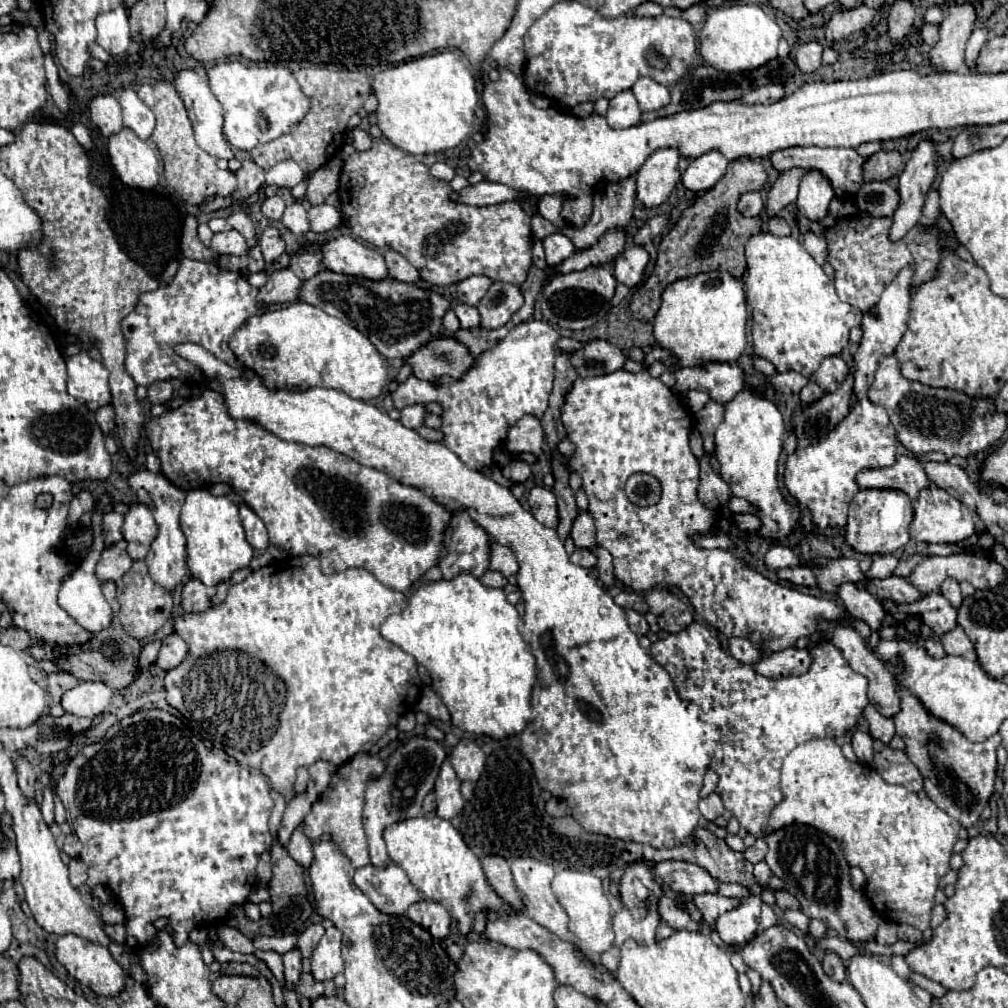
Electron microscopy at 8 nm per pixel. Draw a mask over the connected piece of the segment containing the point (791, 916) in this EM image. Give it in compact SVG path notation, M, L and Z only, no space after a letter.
M784 910L784 916L786 916L786 920L788 920L792 926L796 926L796 928L802 930L802 932L808 932L810 918L808 918L802 910Z

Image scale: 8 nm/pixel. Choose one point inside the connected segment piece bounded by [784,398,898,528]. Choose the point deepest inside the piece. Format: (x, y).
(821, 477)

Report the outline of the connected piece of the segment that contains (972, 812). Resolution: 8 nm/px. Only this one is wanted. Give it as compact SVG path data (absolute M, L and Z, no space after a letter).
M912 692L902 696L902 710L894 716L896 734L906 742L906 754L924 778L924 790L938 808L954 816L964 828L970 828L988 806L994 792L992 772L996 780L996 748L1002 738L998 734L984 742L970 742L954 726L932 716Z

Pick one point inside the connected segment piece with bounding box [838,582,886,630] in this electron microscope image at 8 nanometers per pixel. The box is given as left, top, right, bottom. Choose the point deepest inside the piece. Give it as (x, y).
(861, 605)

